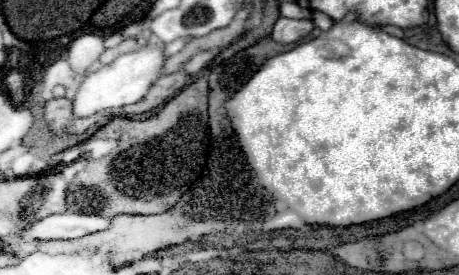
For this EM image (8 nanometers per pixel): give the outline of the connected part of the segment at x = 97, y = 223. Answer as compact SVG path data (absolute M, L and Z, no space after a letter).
M64 212L48 216L36 224L32 224L26 234L36 240L74 240L86 234L94 234L106 230L110 226L110 218L98 214L76 214Z

